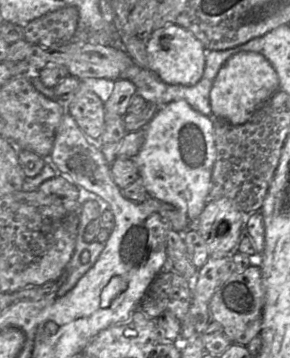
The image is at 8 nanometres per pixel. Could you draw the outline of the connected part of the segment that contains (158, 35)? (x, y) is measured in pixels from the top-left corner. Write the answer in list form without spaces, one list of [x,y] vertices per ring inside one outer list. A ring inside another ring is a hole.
[[[169,24],[153,31],[144,42],[149,69],[164,83],[193,86],[199,82],[205,68],[206,49],[190,31],[181,26]]]

